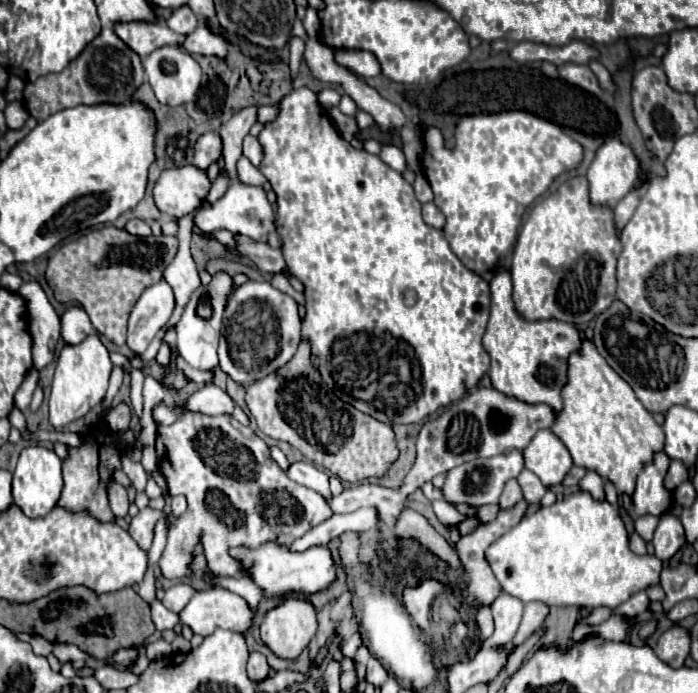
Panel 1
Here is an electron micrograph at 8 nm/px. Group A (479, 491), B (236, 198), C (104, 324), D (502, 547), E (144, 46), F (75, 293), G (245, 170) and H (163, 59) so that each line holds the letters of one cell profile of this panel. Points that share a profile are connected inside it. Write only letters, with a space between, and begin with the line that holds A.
A
B
C F
D
E
G
H

